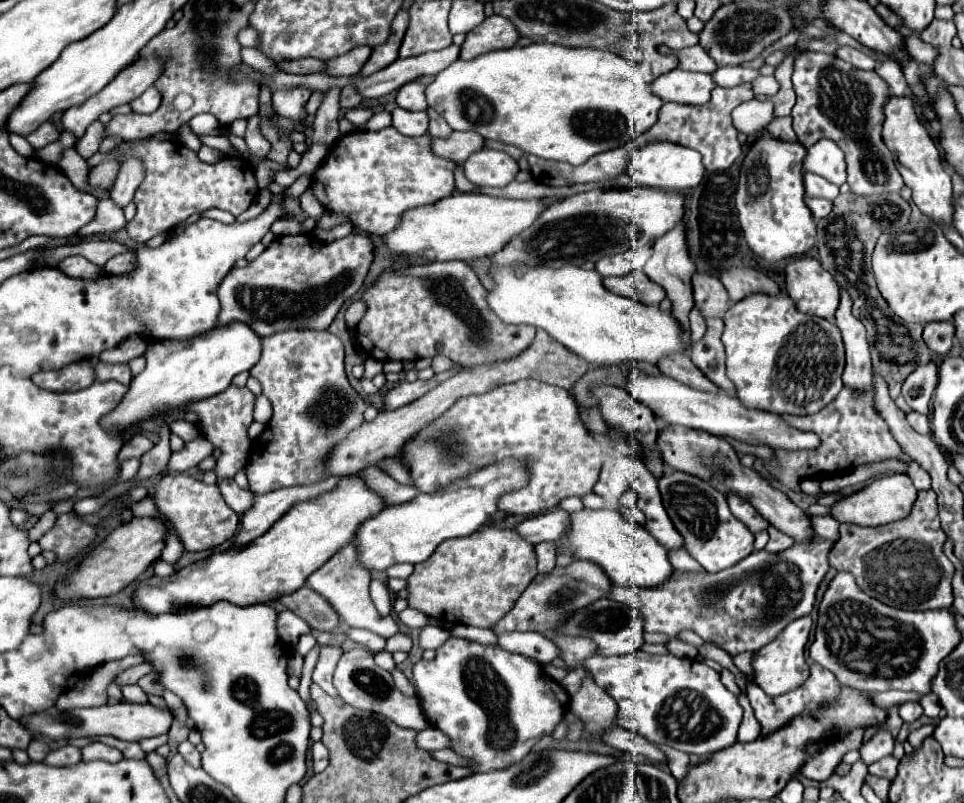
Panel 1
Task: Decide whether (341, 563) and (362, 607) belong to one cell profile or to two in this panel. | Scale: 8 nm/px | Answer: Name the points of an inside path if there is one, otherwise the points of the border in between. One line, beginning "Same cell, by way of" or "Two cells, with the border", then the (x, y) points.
Same cell, by way of (346, 585)

